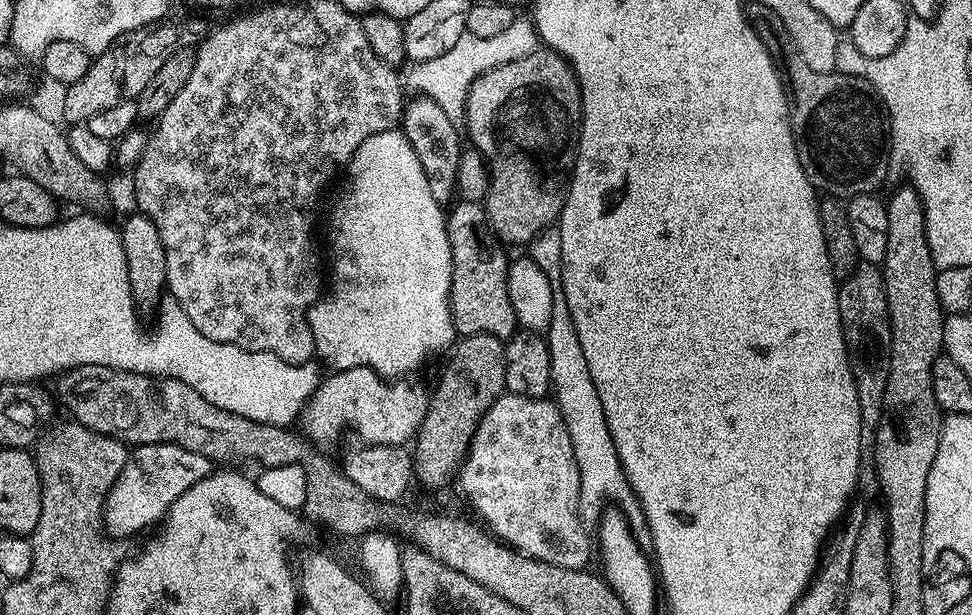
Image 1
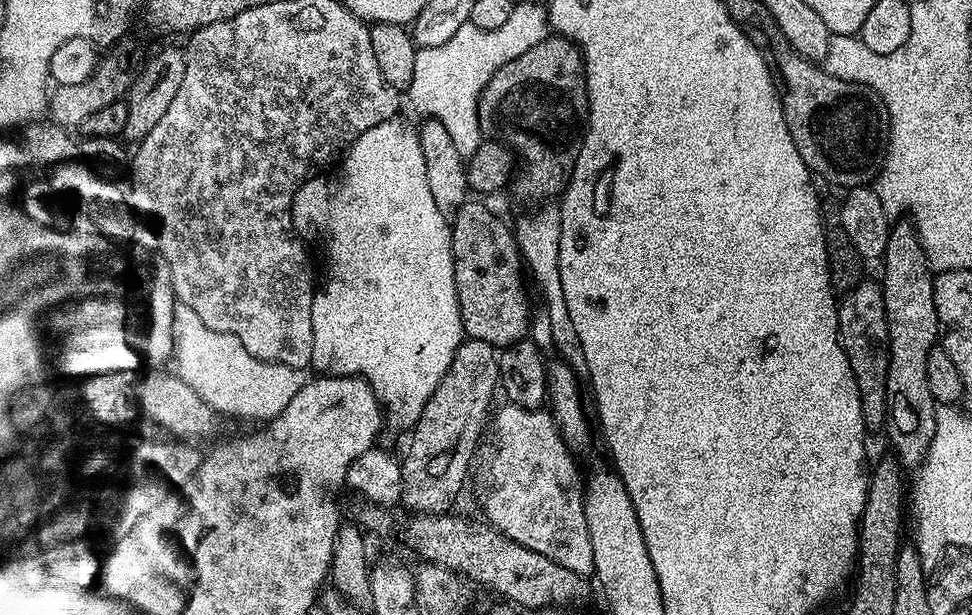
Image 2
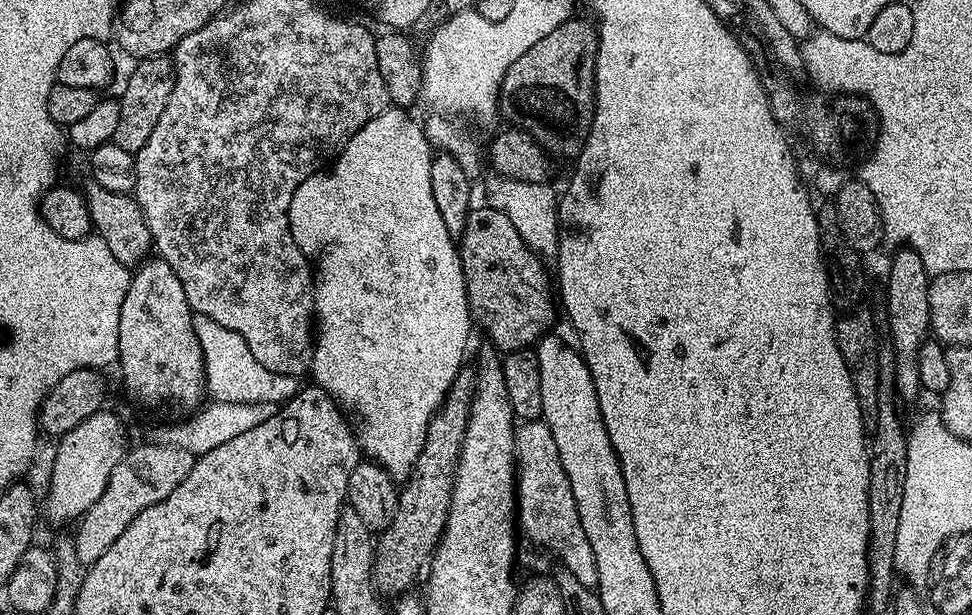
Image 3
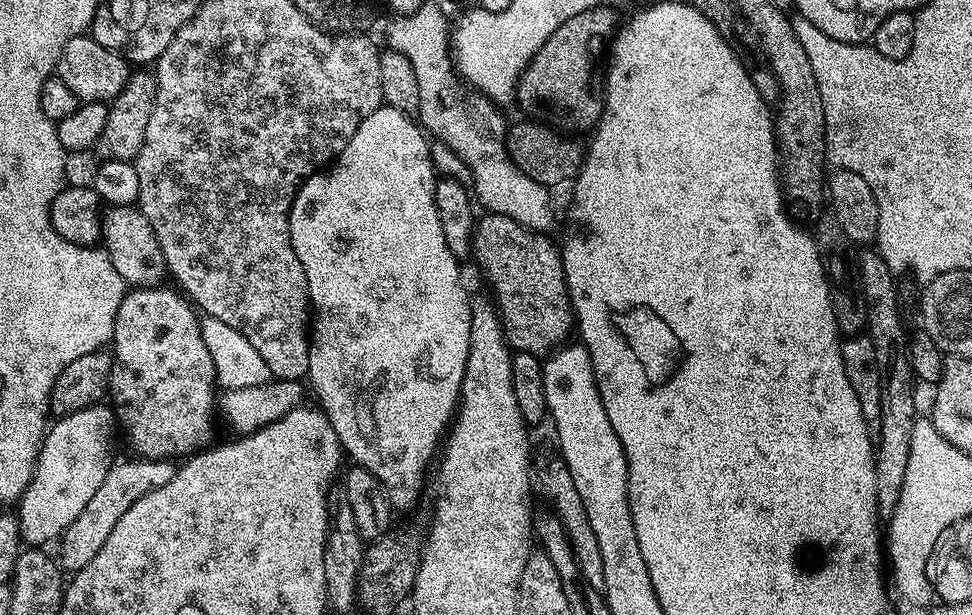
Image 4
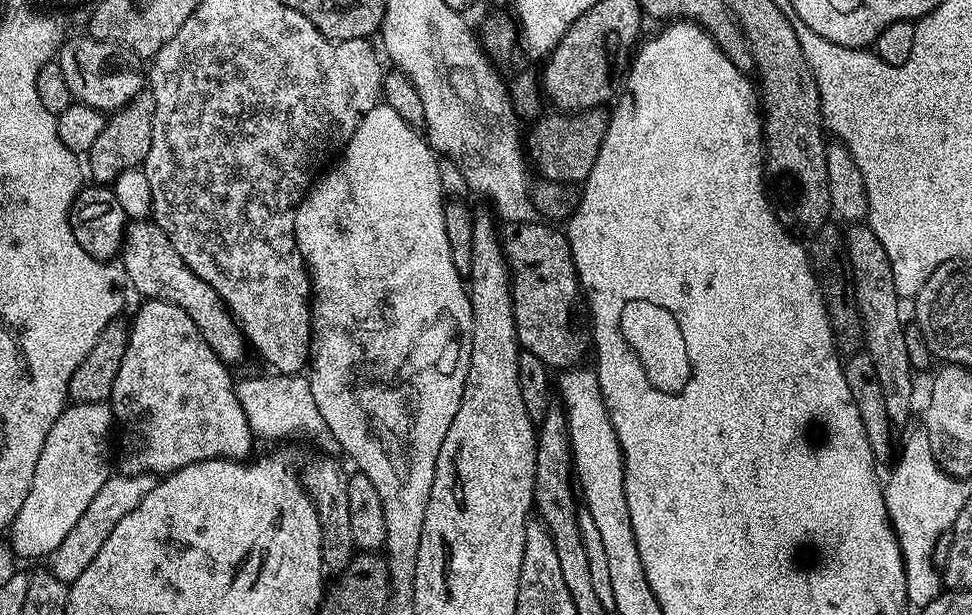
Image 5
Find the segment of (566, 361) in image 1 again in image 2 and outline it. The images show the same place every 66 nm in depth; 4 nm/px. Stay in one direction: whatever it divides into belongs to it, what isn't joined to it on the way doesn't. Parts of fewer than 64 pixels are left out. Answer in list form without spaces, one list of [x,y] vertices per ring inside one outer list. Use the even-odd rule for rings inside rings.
[[[548,202],[537,207],[533,216],[524,216],[517,224],[514,224],[516,244],[520,248],[520,258],[523,267],[536,279],[540,292],[544,295],[543,307],[550,318],[550,334],[555,351],[560,351],[565,361],[573,368],[584,368],[584,355],[582,346],[578,342],[578,333],[574,330],[574,321],[570,318],[570,310],[566,310],[566,294],[562,294],[562,278],[560,277],[560,263],[558,262],[558,250],[562,238],[562,226],[560,225],[560,209],[555,203]]]

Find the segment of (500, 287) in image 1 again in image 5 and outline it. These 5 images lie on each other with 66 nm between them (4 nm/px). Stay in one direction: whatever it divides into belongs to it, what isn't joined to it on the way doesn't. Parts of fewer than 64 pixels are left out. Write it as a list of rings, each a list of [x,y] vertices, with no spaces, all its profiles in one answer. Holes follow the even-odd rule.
[[[548,222],[536,224],[505,223],[502,228],[500,245],[504,247],[504,257],[512,273],[512,305],[514,306],[514,326],[516,327],[516,340],[521,349],[534,358],[538,358],[549,369],[563,370],[581,363],[584,351],[589,351],[590,340],[586,335],[586,328],[580,325],[580,312],[582,316],[582,289],[580,280],[576,277],[574,262],[570,254],[567,235],[560,232],[559,227]]]

